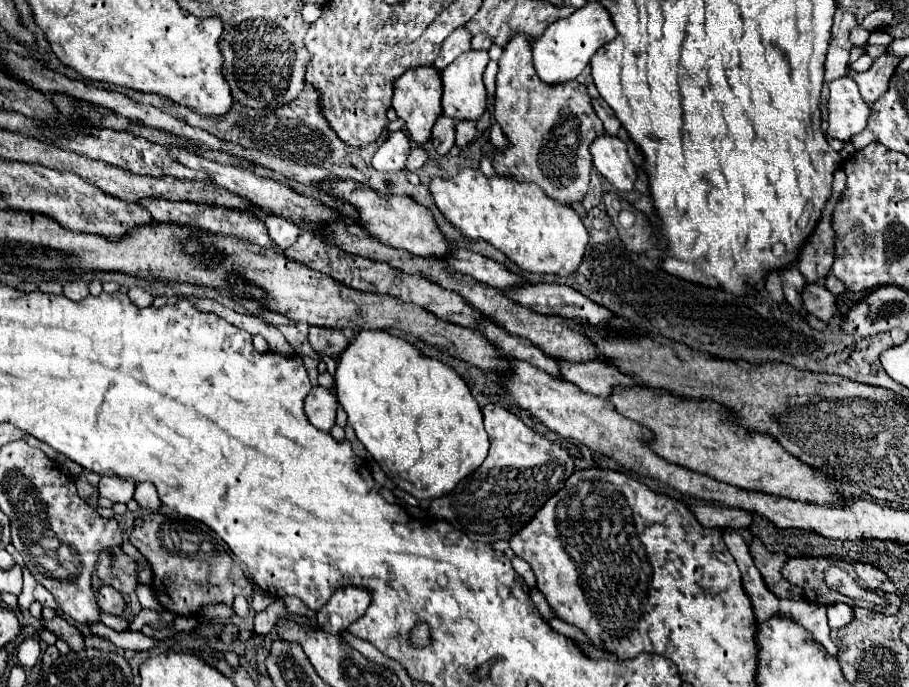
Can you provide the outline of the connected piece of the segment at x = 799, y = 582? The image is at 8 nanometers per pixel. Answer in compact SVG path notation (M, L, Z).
M788 558L788 562L782 568L782 576L794 584L806 590L806 600L810 602L818 602L818 604L836 604L839 602L846 603L855 607L857 603L861 607L869 608L875 612L882 612L882 607L871 603L861 601L855 602L855 599L846 598L834 590L830 590L828 586L824 586L824 570L834 564L828 558Z

